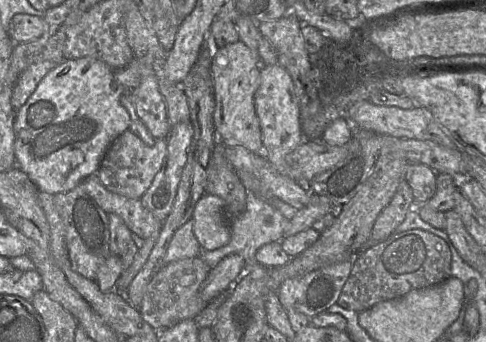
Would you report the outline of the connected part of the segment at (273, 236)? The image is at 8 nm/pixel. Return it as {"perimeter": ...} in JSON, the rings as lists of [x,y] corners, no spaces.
{"perimeter":[[[247,191],[246,196],[246,208],[243,213],[237,216],[231,223],[231,238],[230,241],[215,250],[201,251],[201,259],[212,269],[222,259],[228,255],[238,254],[241,255],[246,265],[252,265],[257,263],[255,260],[256,252],[263,245],[281,241],[284,238],[284,231],[286,229],[288,219],[286,219],[276,208],[274,208],[269,202],[255,196],[254,193]]]}

